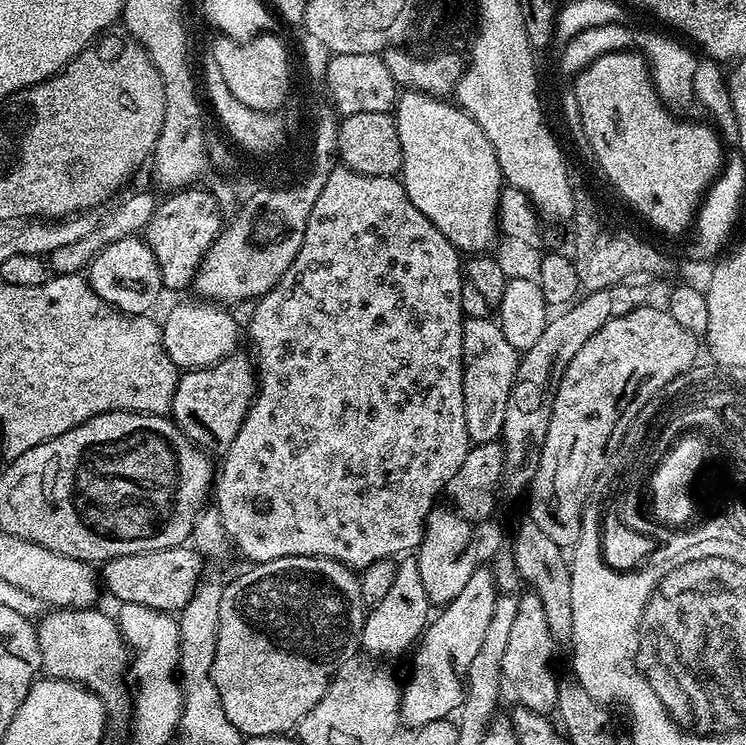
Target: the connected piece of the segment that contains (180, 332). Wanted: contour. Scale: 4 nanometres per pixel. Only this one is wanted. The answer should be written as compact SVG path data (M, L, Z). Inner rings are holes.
M197 300L174 307L162 320L163 345L179 369L205 368L227 359L237 349L238 326L223 305Z

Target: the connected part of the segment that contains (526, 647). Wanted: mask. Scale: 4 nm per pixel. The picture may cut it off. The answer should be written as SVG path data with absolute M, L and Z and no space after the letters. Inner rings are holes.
M525 591L518 602L518 615L514 617L510 629L510 639L506 642L506 655L502 658L502 676L517 696L519 707L535 712L552 714L556 712L558 686L560 680L552 669L552 659L556 656L558 642L550 634L546 622L546 610L542 610L542 598L534 591Z

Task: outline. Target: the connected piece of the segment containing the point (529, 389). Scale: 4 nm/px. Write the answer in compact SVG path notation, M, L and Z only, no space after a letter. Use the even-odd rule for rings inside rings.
M633 282L631 284L615 284L609 288L598 288L581 295L571 306L557 311L549 319L546 330L542 330L542 335L538 337L538 342L530 346L520 356L520 365L516 368L514 386L510 390L510 402L506 402L506 418L502 422L502 447L504 449L504 474L502 477L502 488L510 495L516 496L525 491L531 485L534 474L538 470L538 462L542 458L542 446L546 442L546 430L550 430L550 414L552 413L552 403L558 394L558 386L562 374L566 374L566 366L570 366L570 358L586 346L586 342L606 322L613 320L615 316L621 316L631 312L634 308L645 307L648 300L649 285L644 282Z

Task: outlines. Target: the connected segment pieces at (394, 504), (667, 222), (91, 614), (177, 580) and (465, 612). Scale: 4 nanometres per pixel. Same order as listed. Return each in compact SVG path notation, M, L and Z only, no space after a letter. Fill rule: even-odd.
M343 166L333 167L332 172L326 178L322 186L322 194L318 194L318 202L314 202L314 210L310 210L310 222L306 222L306 234L302 238L302 250L298 250L298 258L290 262L290 270L282 274L282 278L265 296L255 301L252 317L248 320L248 336L256 347L254 351L254 367L258 373L258 391L252 400L250 410L238 430L238 438L230 442L230 450L223 453L224 465L219 465L218 479L214 484L214 507L222 514L224 531L227 539L236 543L236 548L248 559L249 565L261 564L262 562L274 562L274 558L294 558L295 556L321 556L322 558L334 558L338 562L348 565L353 570L362 570L379 560L391 560L403 557L419 548L424 537L424 523L428 521L428 515L433 508L437 507L436 495L447 489L450 478L458 474L462 462L466 462L466 454L470 447L468 431L466 430L466 410L464 409L464 355L462 354L462 334L464 333L464 321L466 319L462 310L460 295L465 283L462 275L461 253L444 237L442 230L410 202L403 183L396 176L367 176L356 172L352 168Z
M638 51L606 53L586 65L575 77L574 91L582 114L584 140L596 155L604 176L660 232L689 231L705 193L722 171L721 137L715 127L695 119L683 119L660 101L648 64Z
M93 606L45 611L35 625L40 666L51 679L75 680L91 688L113 721L127 721L130 716L130 688L124 685L124 676L130 668L130 649L124 642L119 623L98 609Z
M191 546L126 554L107 561L102 568L102 584L120 604L150 606L159 612L179 613L190 602L205 575L205 557ZM204 572L204 573L203 573Z
M478 566L474 570L474 574L470 574L470 579L459 592L458 598L443 605L437 611L440 613L437 616L435 613L434 619L424 629L411 653L411 656L413 655L412 673L409 674L408 681L403 681L400 694L400 719L405 725L409 724L409 729L421 728L423 724L429 724L435 720L447 720L463 704L468 667L478 655L478 650L482 646L482 638L486 638L486 629L490 627L490 618L494 618L494 602L497 595L496 579L491 567Z

